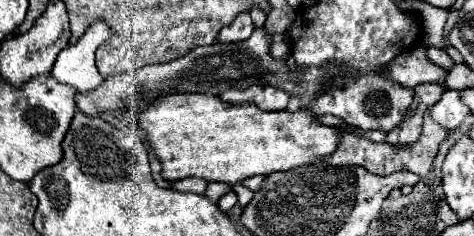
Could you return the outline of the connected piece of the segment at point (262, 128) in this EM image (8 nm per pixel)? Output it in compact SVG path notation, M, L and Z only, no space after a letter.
M170 94L156 100L152 106L144 108L138 116L138 124L148 134L148 144L154 148L156 156L162 162L164 180L182 180L182 178L202 178L206 182L224 182L238 184L250 176L266 176L272 172L286 172L304 164L324 160L334 154L340 144L340 132L332 126L318 122L318 114L310 110L286 112L286 110L260 110L256 104L228 104L216 96L204 94Z

